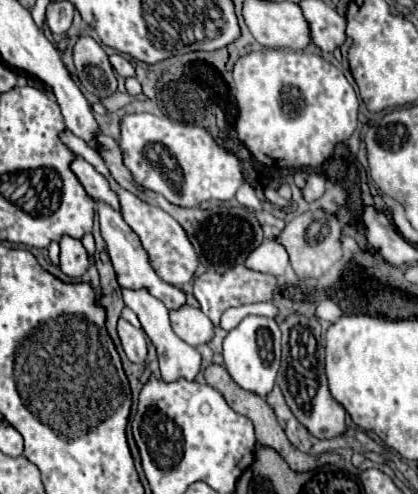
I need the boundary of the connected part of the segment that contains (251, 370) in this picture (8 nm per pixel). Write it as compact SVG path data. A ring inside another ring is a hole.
M263 316L243 318L243 322L225 336L223 358L225 358L225 368L229 376L235 380L235 384L239 384L247 392L265 398L273 390L281 366L281 330L277 322ZM259 350L263 350L263 360L259 356Z

